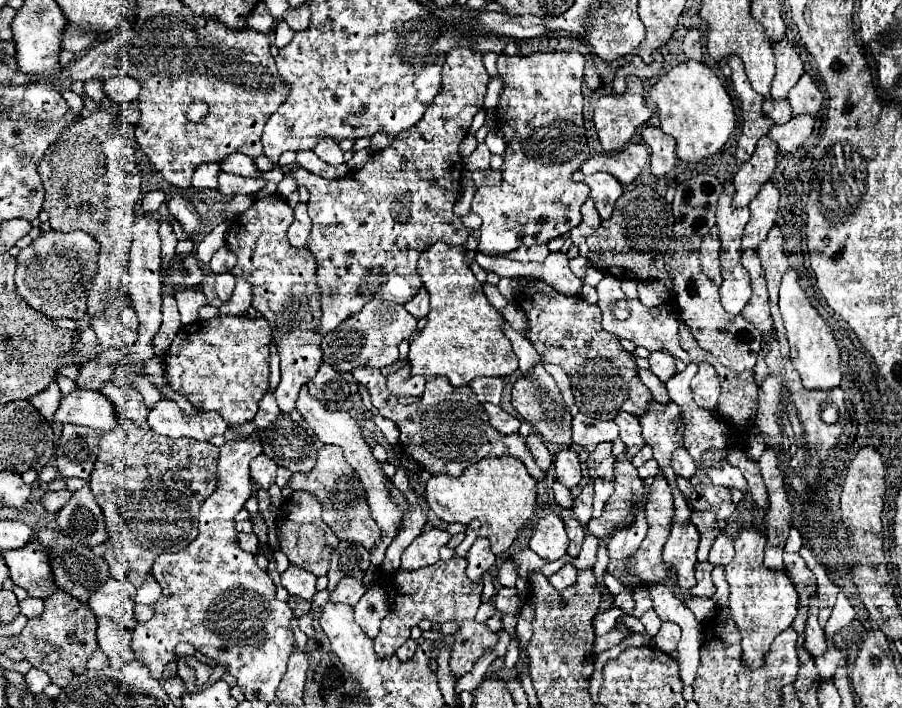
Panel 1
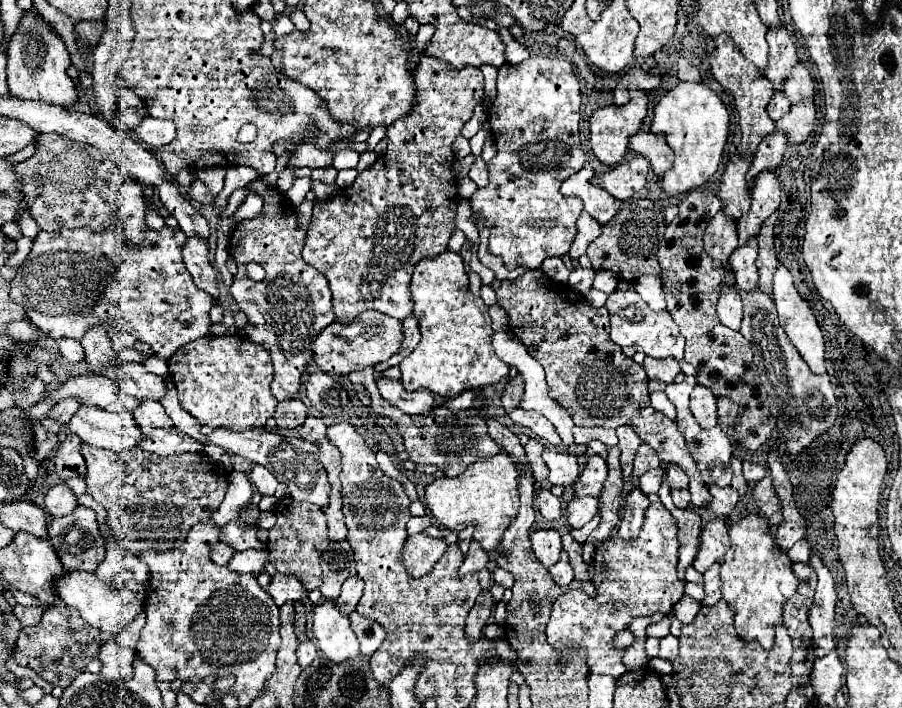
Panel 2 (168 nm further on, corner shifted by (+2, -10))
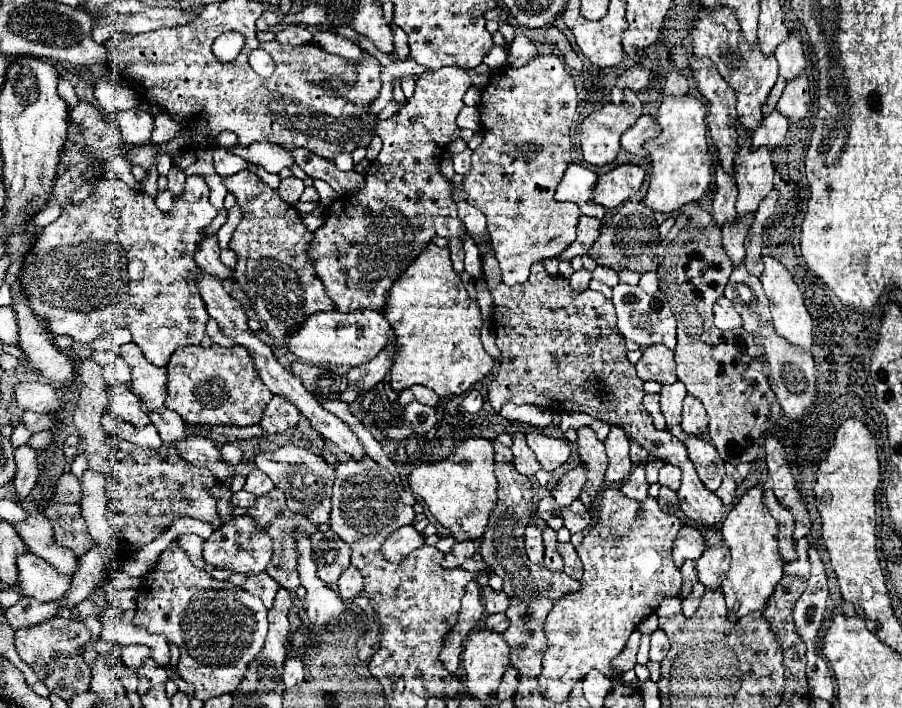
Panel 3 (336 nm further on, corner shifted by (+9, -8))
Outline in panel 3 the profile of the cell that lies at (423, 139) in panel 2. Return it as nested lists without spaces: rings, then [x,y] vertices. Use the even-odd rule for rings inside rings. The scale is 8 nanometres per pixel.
[[[446,66],[436,72],[428,70],[420,74],[414,96],[406,100],[398,114],[378,122],[376,134],[382,138],[382,150],[378,158],[372,160],[364,176],[364,186],[356,192],[336,198],[324,210],[324,224],[314,232],[314,240],[308,246],[308,256],[338,312],[352,312],[358,308],[384,312],[392,282],[398,280],[398,276],[416,260],[416,256],[428,248],[432,238],[460,238],[462,230],[466,230],[456,214],[452,184],[440,174],[438,168],[446,146],[458,128],[456,118],[464,108],[464,94],[470,86],[470,74],[460,66]]]

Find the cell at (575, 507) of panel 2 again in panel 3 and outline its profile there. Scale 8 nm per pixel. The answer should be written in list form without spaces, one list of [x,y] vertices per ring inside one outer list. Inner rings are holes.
[[[576,498],[570,506],[564,506],[564,508],[562,508],[562,518],[564,518],[564,526],[566,526],[572,534],[582,532],[582,530],[590,524],[590,520],[592,520],[590,510],[582,504],[580,498]]]

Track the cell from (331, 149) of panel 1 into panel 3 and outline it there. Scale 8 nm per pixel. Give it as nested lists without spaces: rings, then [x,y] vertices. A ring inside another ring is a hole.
[[[268,142],[250,144],[246,148],[236,146],[232,152],[242,156],[246,162],[264,166],[272,174],[278,174],[282,168],[292,168],[292,164],[294,164],[294,158],[288,150],[282,150],[282,146],[270,146]]]

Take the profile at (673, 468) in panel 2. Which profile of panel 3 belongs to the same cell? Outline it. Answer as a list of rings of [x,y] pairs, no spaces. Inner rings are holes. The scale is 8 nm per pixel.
[[[664,464],[662,470],[660,470],[658,484],[660,486],[668,486],[670,490],[678,490],[680,488],[680,470],[678,470],[678,466]]]

